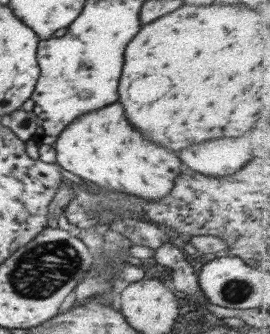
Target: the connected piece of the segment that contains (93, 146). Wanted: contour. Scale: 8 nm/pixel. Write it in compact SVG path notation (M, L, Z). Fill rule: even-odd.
M117 102L69 122L52 147L55 149L54 164L75 174L81 181L103 191L133 194L147 202L167 196L183 166L175 154L151 142L143 142L141 134L123 122L123 112Z

